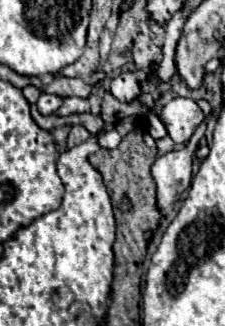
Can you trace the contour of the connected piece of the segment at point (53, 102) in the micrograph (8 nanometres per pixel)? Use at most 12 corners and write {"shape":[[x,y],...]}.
{"shape":[[43,93],[37,101],[41,115],[53,115],[61,105],[55,95]]}

